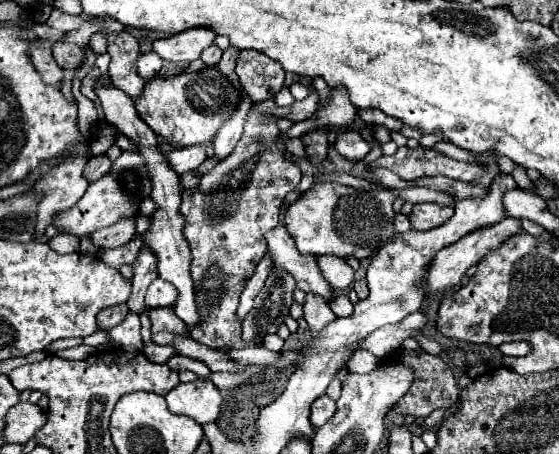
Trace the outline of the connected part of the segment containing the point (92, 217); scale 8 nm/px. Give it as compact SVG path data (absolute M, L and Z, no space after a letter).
M104 174L100 180L96 180L88 186L82 200L78 200L78 204L74 208L70 208L70 212L66 212L66 216L58 216L58 220L54 220L54 226L58 226L66 234L86 236L86 234L92 234L100 228L114 224L114 220L122 220L122 216L130 216L130 212L138 212L138 204L140 204L140 196L138 196L138 200L130 200L130 196L126 196L122 192L118 180L112 178L110 174Z

